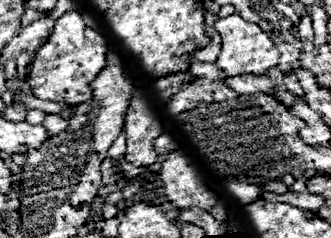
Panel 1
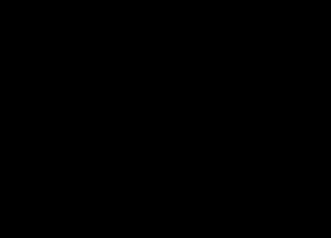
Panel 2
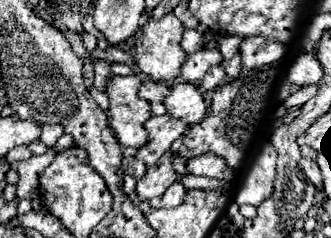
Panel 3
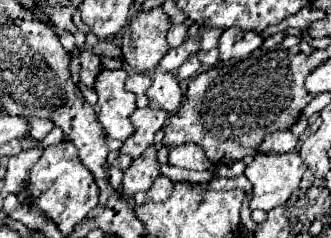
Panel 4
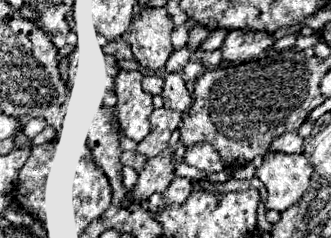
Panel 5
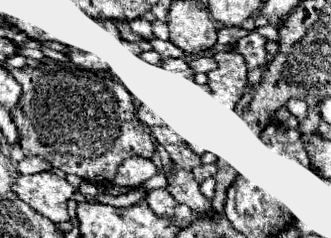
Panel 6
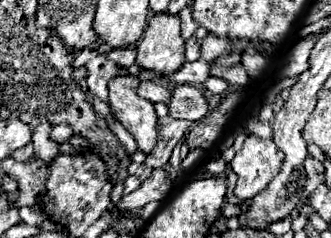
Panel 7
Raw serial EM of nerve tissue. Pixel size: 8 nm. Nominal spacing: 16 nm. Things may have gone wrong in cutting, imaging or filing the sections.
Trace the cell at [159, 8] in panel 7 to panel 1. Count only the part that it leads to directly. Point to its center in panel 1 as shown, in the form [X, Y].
[193, 235]

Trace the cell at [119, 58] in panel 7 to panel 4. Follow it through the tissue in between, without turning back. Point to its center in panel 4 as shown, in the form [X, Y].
[106, 49]

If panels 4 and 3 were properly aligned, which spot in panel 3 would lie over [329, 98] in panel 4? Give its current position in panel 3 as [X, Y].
[315, 91]

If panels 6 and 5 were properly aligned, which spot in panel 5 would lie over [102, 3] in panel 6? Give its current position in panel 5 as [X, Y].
[243, 15]

